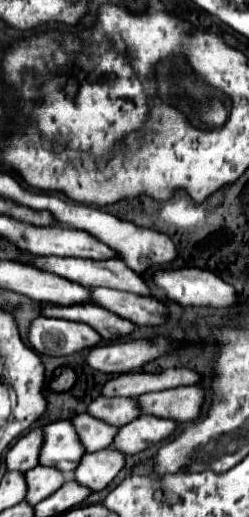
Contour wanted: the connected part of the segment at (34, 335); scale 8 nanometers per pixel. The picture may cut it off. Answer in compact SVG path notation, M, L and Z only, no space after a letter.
M37 317L27 329L27 341L41 355L71 355L101 343L101 335L85 323Z

